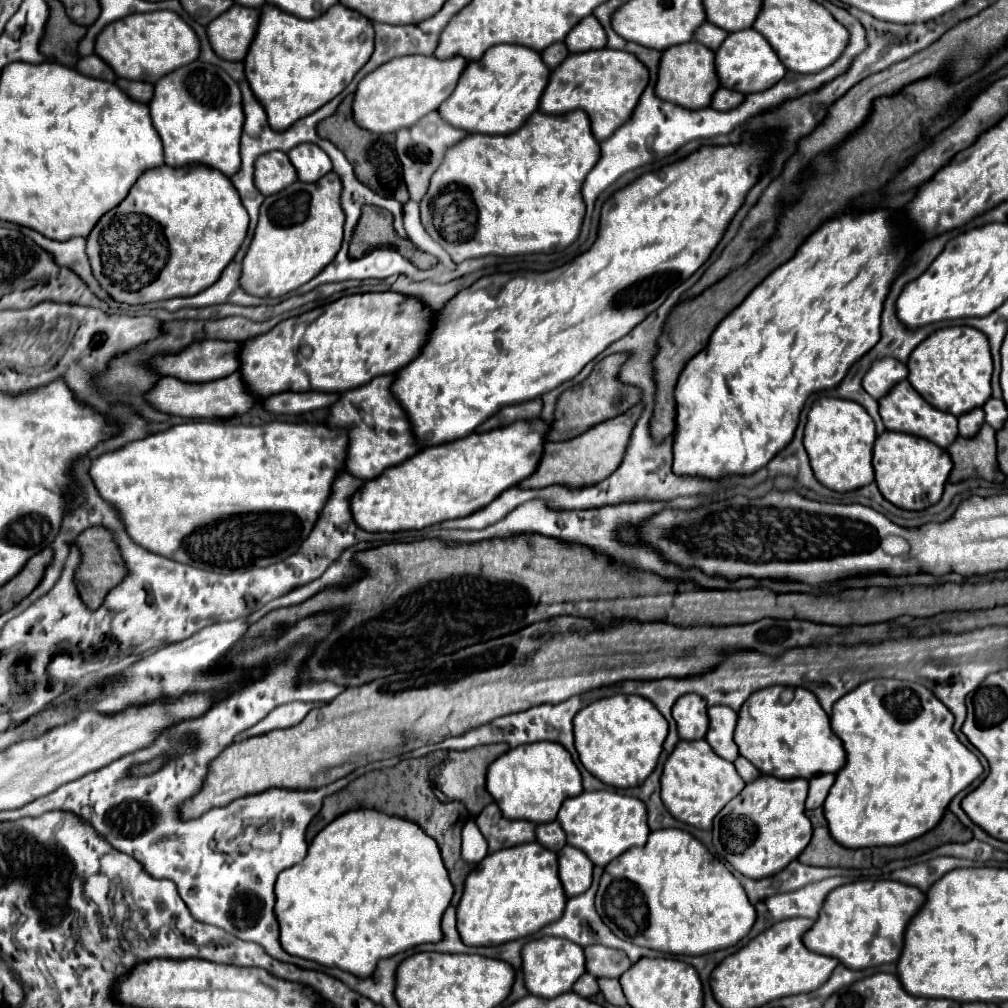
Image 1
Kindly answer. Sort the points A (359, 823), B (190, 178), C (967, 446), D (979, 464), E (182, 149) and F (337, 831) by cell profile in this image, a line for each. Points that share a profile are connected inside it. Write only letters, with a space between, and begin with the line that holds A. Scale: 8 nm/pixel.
A F
B
C D
E

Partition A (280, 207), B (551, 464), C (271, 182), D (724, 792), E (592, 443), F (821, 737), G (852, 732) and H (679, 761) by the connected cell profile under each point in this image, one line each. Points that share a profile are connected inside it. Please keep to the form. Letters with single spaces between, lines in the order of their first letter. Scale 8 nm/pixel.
A
B E
C
D H
F
G

